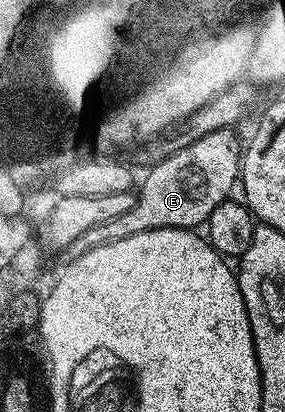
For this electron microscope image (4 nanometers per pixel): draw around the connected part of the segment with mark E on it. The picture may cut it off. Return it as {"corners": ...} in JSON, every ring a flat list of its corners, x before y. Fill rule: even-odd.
{"corners":[[223,127,214,133,206,133,206,137,182,149,165,154,161,163,149,169,140,191,138,187,134,209,86,229,82,237,67,247,67,254,72,257,84,255,103,243,159,227,196,229,199,223,200,226,207,224,210,213,214,213,221,201,233,194,232,186,235,183,237,186,242,171,242,143,236,140,236,133,235,130]]}

